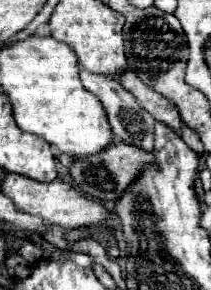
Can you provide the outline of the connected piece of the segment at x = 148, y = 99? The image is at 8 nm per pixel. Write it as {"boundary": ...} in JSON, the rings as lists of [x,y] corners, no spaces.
{"boundary":[[[121,71],[119,75],[119,83],[131,91],[135,95],[135,99],[139,101],[139,105],[151,113],[157,121],[163,121],[165,125],[173,127],[175,131],[181,129],[181,119],[179,119],[179,113],[177,113],[177,107],[163,95],[159,95],[157,91],[153,91],[149,85],[145,85],[135,73],[131,71]]]}

